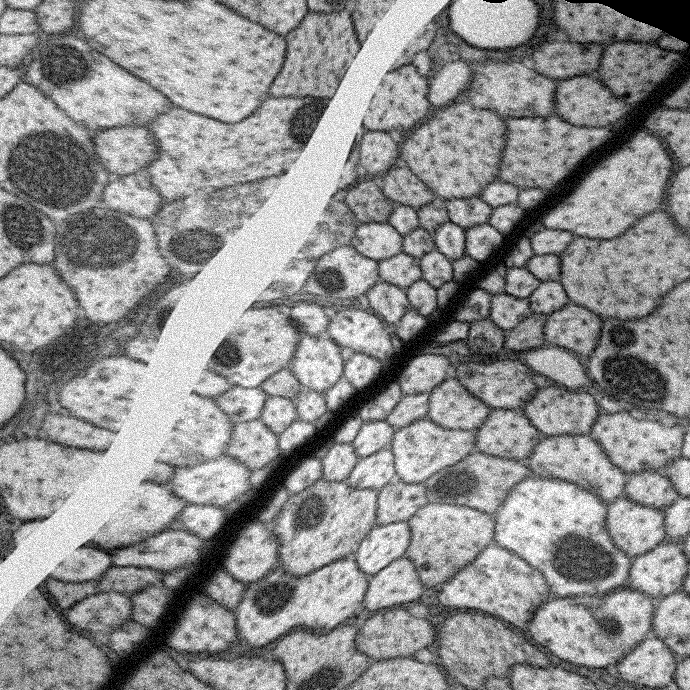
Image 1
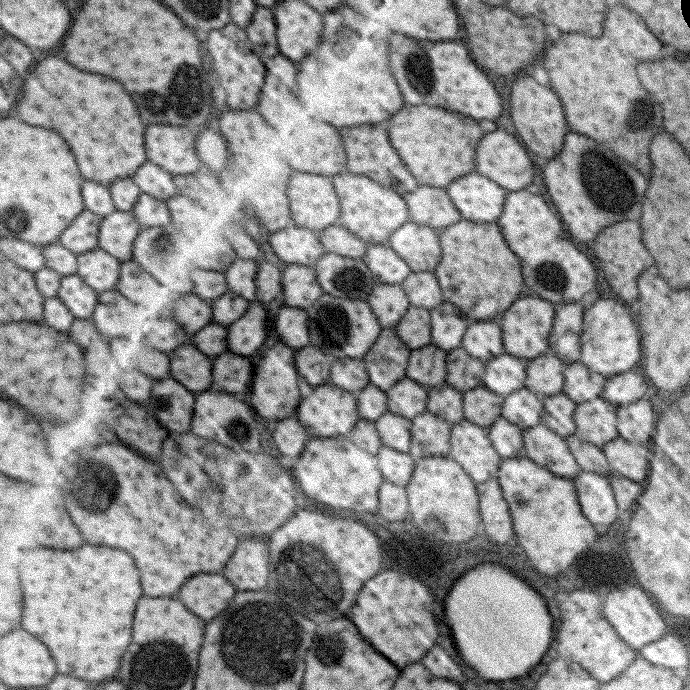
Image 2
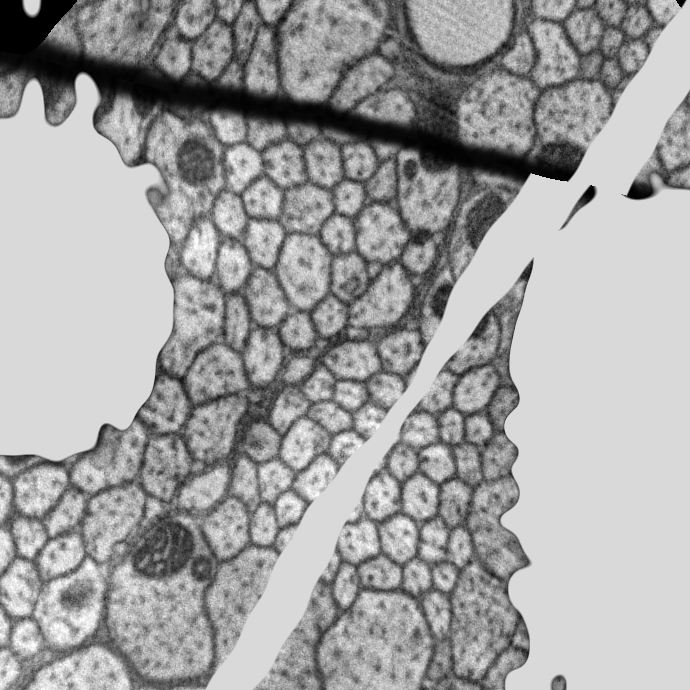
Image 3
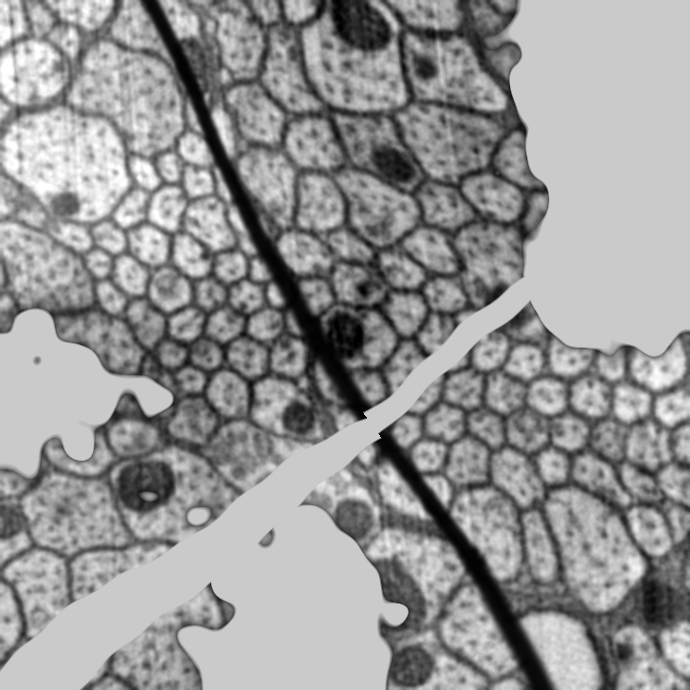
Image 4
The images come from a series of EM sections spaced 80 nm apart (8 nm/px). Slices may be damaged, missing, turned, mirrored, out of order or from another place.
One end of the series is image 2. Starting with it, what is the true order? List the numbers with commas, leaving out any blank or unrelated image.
2, 4, 1, 3

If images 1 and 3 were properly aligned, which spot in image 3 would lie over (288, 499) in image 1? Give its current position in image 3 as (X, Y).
(220, 143)

